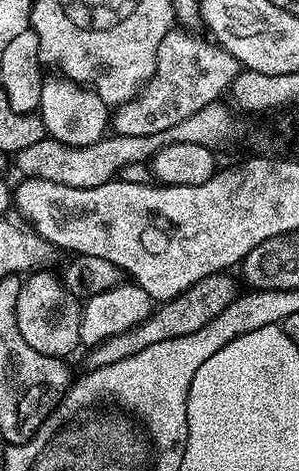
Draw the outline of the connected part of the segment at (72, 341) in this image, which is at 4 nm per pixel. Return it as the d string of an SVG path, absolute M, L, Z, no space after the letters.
M34 271L23 280L20 293L16 295L16 327L24 335L24 343L40 355L69 358L69 353L80 345L82 305L65 285L61 276Z

